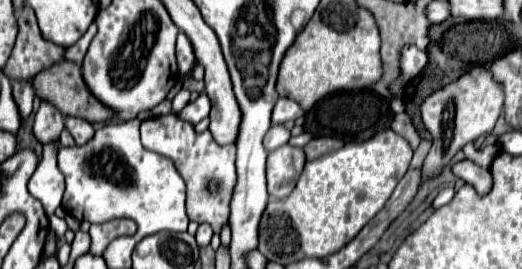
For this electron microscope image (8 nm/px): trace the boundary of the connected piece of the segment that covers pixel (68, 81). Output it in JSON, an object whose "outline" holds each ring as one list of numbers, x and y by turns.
{"outline":[[62,60,62,62,56,62,54,66,50,66,48,70,36,74,32,78,34,82,34,88,36,88,36,94,40,96,40,100,48,100,52,102,62,114,66,116,78,116,78,118,84,118,88,122,106,122,106,120,112,120,116,116,114,110,110,110,108,106,104,106,86,86,84,78,82,78,82,68,70,60]]}

